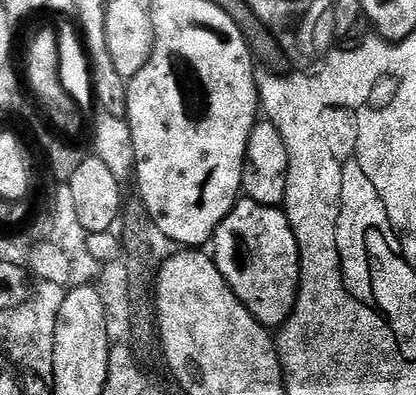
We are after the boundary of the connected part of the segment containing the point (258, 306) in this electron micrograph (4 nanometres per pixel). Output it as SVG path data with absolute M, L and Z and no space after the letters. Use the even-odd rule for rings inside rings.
M241 198L237 200L232 213L218 225L210 244L216 247L214 259L224 281L247 306L248 313L269 330L279 329L280 325L285 324L288 315L292 313L292 307L296 305L296 294L300 291L300 247L288 221L288 213L276 206Z

